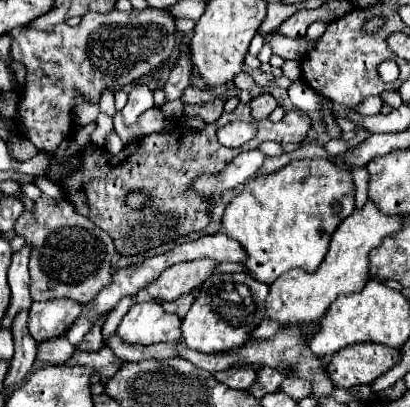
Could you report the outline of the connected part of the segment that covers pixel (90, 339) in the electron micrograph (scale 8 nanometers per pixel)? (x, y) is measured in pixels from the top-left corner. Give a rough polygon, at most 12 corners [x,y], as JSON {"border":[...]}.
{"border":[[99,321],[77,345],[79,351],[99,351],[103,335]]}

